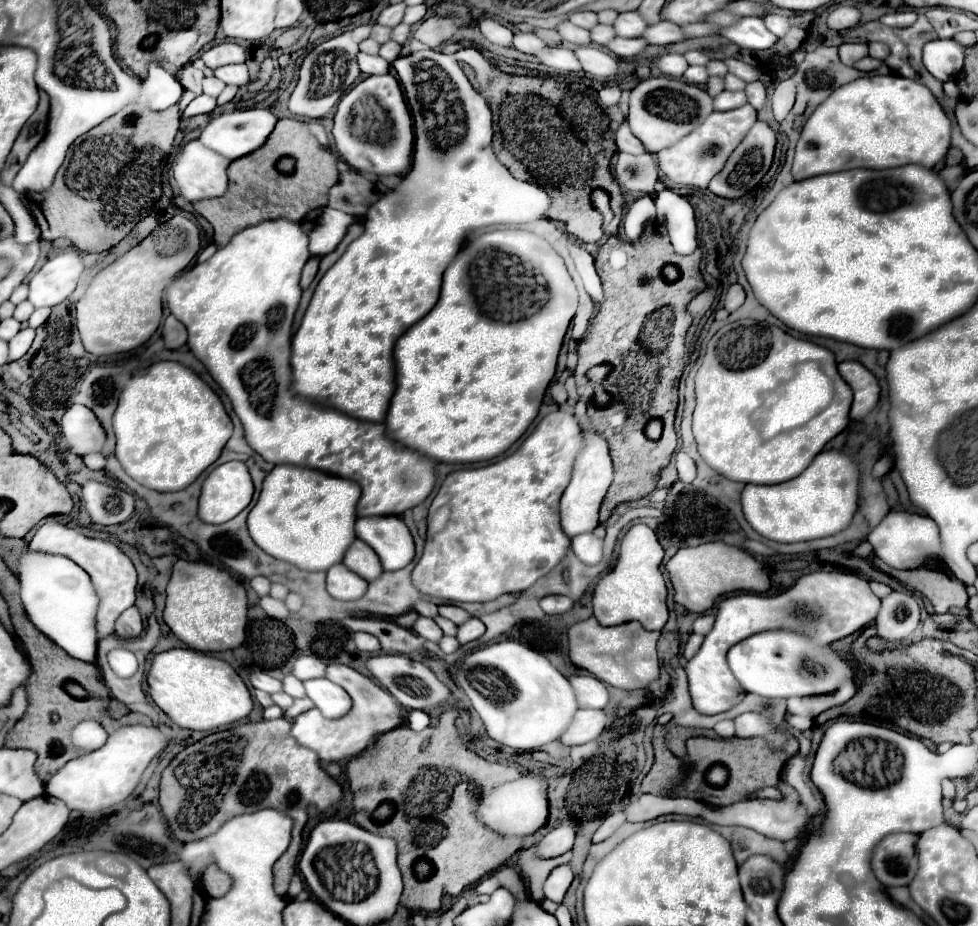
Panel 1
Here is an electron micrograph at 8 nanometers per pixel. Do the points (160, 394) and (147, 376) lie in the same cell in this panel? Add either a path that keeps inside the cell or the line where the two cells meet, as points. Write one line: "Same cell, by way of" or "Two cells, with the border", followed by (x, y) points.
Same cell, by way of (154, 385)

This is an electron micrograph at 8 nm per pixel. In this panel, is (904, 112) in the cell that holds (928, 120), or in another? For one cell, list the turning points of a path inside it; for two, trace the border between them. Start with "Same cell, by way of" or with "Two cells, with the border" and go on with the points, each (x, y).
Same cell, by way of (916, 115)

